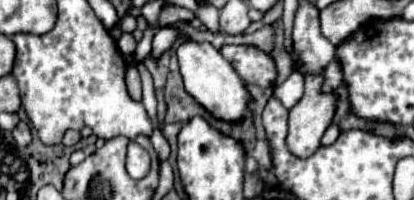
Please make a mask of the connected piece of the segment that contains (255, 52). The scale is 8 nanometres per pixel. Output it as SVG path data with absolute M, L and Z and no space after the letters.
M222 46L220 52L246 84L256 84L260 88L274 86L276 68L268 54L252 46Z

